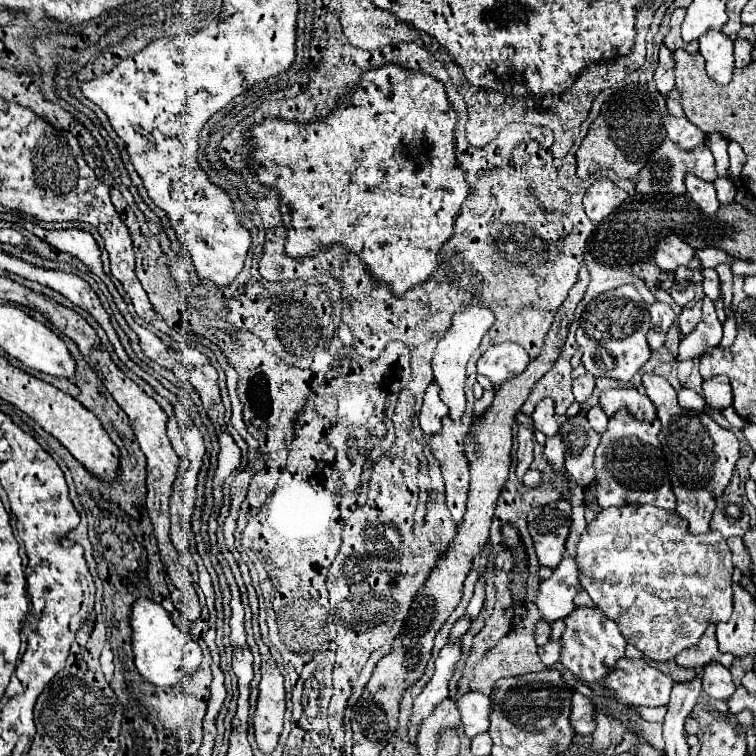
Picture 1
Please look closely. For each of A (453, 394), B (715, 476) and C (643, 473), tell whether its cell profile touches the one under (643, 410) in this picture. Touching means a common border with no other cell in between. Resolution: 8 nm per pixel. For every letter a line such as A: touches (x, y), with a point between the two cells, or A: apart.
A: apart
B: touches (651, 402)
C: touches (632, 415)

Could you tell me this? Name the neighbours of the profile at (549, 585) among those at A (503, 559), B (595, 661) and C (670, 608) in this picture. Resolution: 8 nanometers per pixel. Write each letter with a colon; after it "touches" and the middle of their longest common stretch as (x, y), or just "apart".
A: apart
B: touches (570, 612)
C: touches (578, 573)

